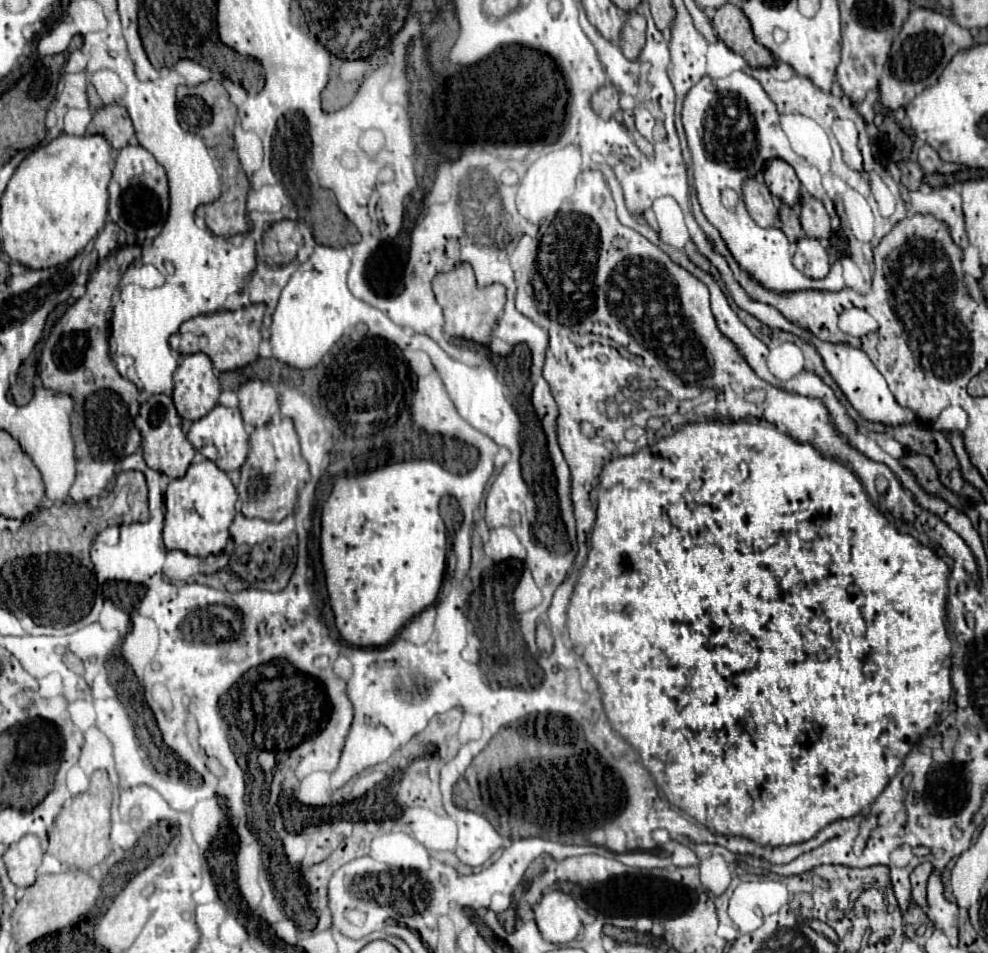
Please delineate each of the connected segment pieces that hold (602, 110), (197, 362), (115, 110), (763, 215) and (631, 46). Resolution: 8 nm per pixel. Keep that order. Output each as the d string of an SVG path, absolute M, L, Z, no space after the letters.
M613 84L601 86L591 98L591 106L601 118L615 116L615 112L619 112L619 92L617 92L617 88Z
M207 354L183 356L173 374L173 402L183 420L199 420L217 406L221 388Z
M107 104L95 110L87 126L87 134L103 134L115 150L121 150L121 146L127 146L133 140L135 130L123 106Z
M749 178L743 184L743 202L751 214L751 218L759 226L775 226L777 224L777 206L771 198L769 188L761 178Z
M629 12L621 30L621 50L627 58L635 60L645 44L645 18L637 12Z

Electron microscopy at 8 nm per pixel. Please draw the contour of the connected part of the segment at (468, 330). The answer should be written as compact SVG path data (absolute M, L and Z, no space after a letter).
M459 264L451 272L441 272L433 280L433 292L445 314L445 334L473 340L487 346L491 340L493 326L505 306L505 288L501 284L491 284L487 288L477 288L475 276L469 264Z

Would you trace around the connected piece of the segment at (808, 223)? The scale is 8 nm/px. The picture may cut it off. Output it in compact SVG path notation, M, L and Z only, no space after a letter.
M801 198L801 212L799 212L801 226L807 236L811 238L829 238L831 224L825 212L825 206L817 198Z

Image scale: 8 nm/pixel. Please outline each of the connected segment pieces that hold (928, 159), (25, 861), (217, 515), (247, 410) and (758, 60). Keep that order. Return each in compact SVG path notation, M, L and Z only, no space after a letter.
M923 144L923 146L919 148L917 162L919 162L919 166L923 168L925 174L933 174L933 172L951 174L951 172L957 172L957 170L959 170L957 164L951 164L951 162L941 160L939 154L937 154L937 150L933 150L929 144Z
M23 836L19 842L11 844L5 852L5 866L11 882L17 888L29 888L37 878L41 858L43 848L37 836Z
M211 460L191 464L183 478L171 480L165 492L165 526L163 542L169 550L181 550L193 556L221 554L231 540L229 526L235 518L237 490L229 476Z
M249 380L239 388L239 410L245 424L263 426L279 412L277 392L269 382Z
M723 4L721 8L715 10L713 16L713 28L717 36L737 54L741 54L753 68L759 66L771 66L773 56L771 52L755 42L749 20L741 12L739 6L735 4Z

